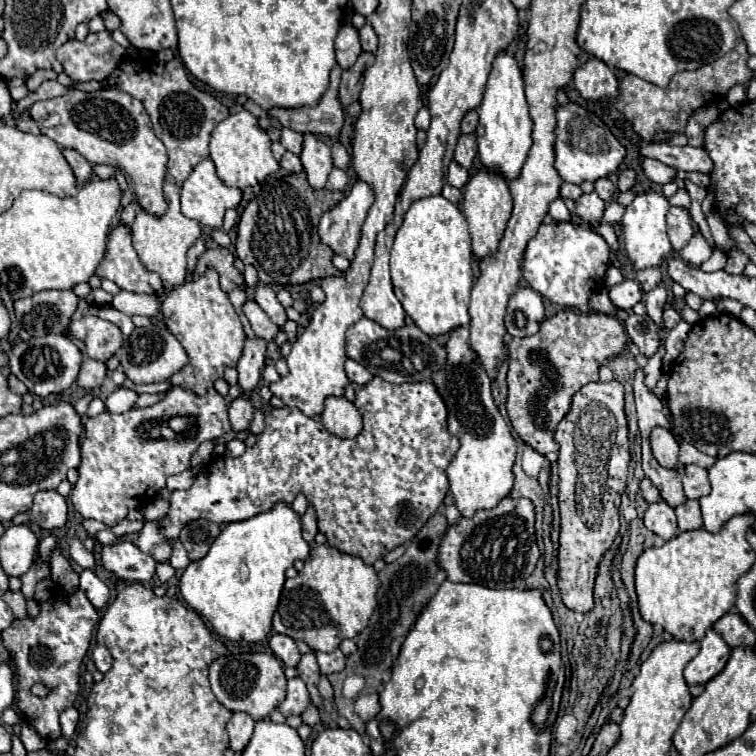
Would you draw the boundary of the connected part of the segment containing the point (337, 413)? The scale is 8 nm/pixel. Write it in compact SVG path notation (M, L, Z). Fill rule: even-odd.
M329 396L325 400L325 410L321 414L321 422L331 434L335 434L339 438L355 438L363 428L359 410L355 408L353 402L349 402L343 396L341 398Z

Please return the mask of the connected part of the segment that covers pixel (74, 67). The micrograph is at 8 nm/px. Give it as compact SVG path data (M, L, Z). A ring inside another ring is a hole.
M109 30L91 32L83 42L69 40L57 50L63 72L73 82L105 80L127 58L127 50L117 44Z

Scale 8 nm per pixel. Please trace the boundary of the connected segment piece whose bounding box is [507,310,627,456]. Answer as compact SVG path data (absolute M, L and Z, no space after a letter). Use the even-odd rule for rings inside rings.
M561 310L541 322L537 334L529 338L513 338L509 344L509 396L507 412L513 430L535 452L547 456L557 452L553 440L557 424L571 410L571 398L589 382L599 382L599 360L607 360L623 350L627 332L611 314L581 314Z

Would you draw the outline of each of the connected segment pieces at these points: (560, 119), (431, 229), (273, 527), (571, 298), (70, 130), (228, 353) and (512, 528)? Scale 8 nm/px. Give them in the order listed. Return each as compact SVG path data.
M569 102L557 108L557 142L555 142L555 168L565 182L597 182L599 178L609 178L617 172L625 158L625 148L611 134L607 124L593 112Z
M429 196L413 202L403 218L401 228L395 234L395 242L391 248L391 278L393 278L395 294L403 304L405 312L425 334L441 336L441 334L449 334L459 326L469 326L467 310L469 310L469 296L473 288L471 262L473 262L471 234L463 212L443 196Z
M275 502L273 508L265 514L257 514L249 520L229 522L223 526L221 534L211 544L207 556L197 562L191 562L179 582L181 594L185 602L203 614L213 630L219 636L229 640L247 640L247 642L261 642L271 632L271 618L277 610L281 588L285 584L285 570L293 566L295 558L307 560L309 544L301 536L301 514L297 514L289 504Z
M549 222L541 224L537 236L529 240L523 258L523 278L533 290L551 302L589 312L587 300L603 288L609 264L609 246L601 234L575 222Z
M101 88L95 92L67 90L67 94L35 102L29 108L41 134L55 140L61 148L73 148L91 164L109 164L119 168L131 186L133 198L141 208L161 216L167 210L163 198L163 180L167 172L167 152L155 136L145 106L117 88Z
M209 268L205 274L173 288L163 304L163 322L167 324L169 332L181 342L185 348L189 362L183 366L177 374L171 376L173 386L187 386L187 376L193 376L193 392L205 394L207 388L217 380L223 378L223 370L227 366L235 366L243 352L243 324L239 320L239 314L231 306L227 294L219 286L219 276L213 268Z
M505 498L491 510L479 510L473 518L461 518L457 526L451 526L441 536L439 564L447 572L451 582L469 582L503 588L525 588L525 580L531 576L539 548L535 542L535 510L527 498Z

